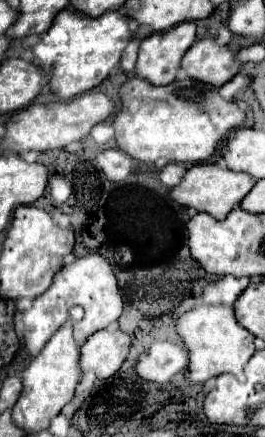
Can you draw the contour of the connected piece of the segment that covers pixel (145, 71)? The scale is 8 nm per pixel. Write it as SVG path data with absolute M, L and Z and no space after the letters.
M183 22L167 32L153 32L139 46L135 72L153 86L165 86L175 80L183 54L195 42L195 24Z

